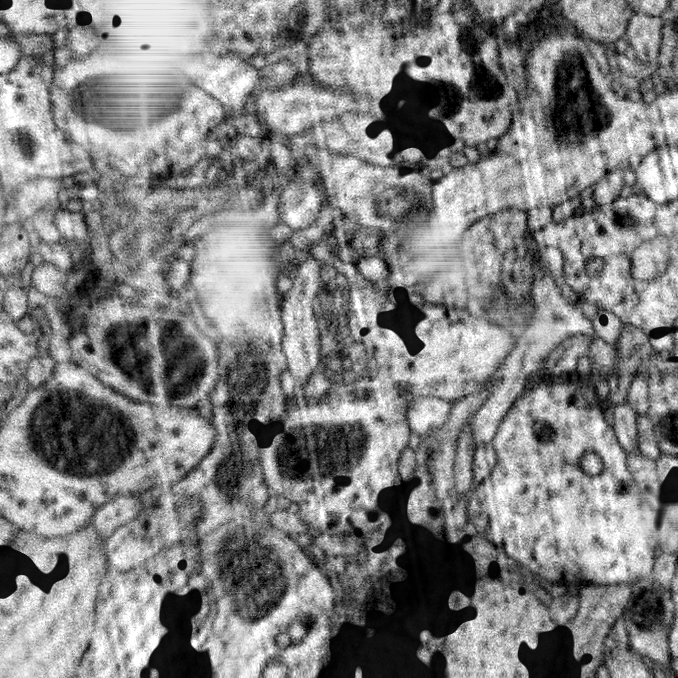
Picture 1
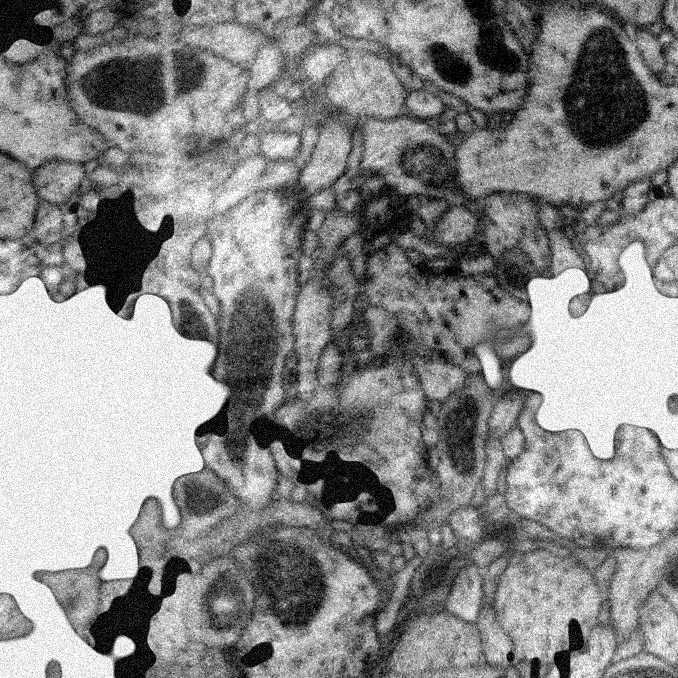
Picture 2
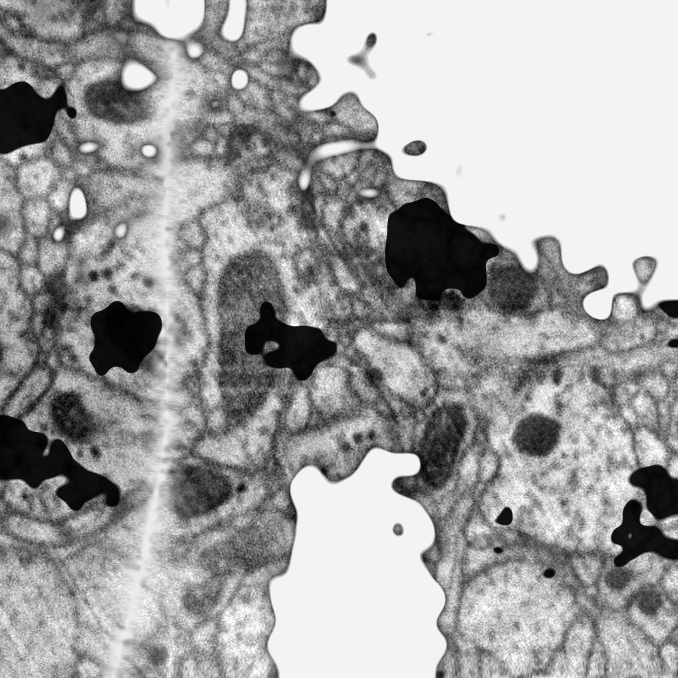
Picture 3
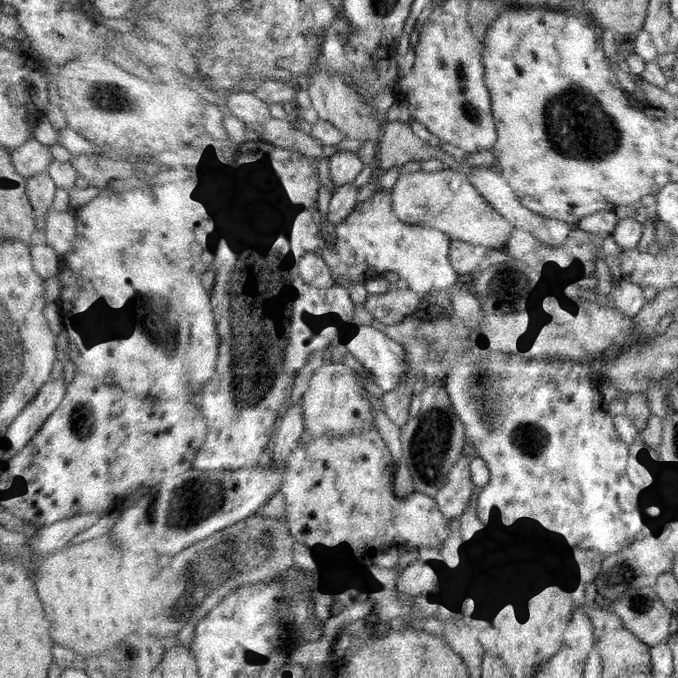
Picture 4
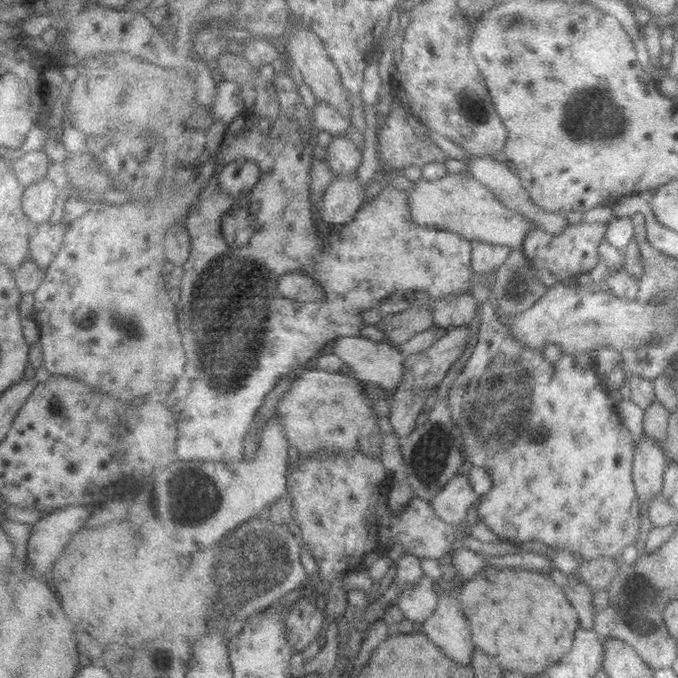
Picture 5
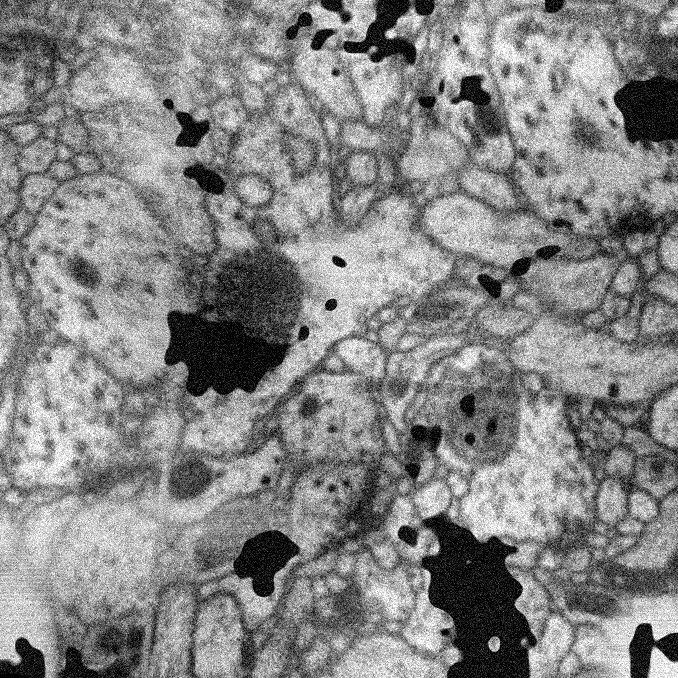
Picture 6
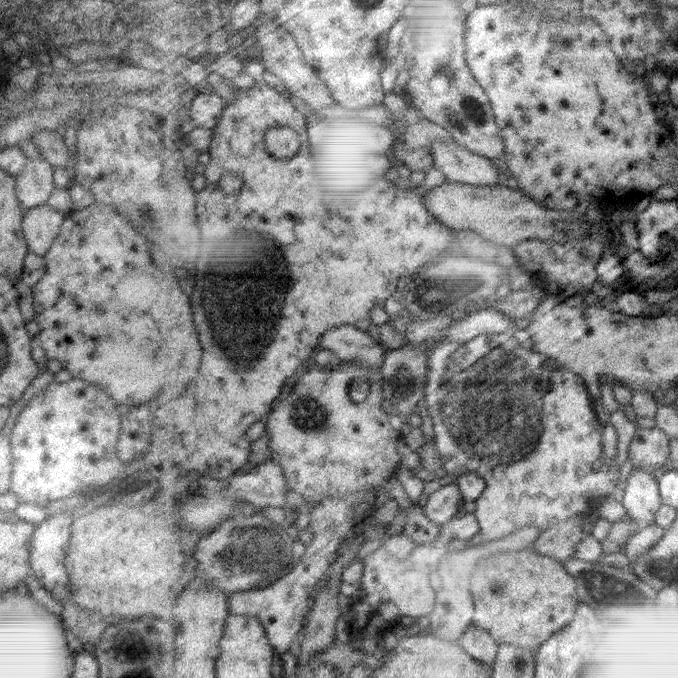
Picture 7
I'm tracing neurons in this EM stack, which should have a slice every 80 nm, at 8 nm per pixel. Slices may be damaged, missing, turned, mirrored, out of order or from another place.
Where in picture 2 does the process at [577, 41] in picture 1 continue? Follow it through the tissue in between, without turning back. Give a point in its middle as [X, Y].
[599, 121]

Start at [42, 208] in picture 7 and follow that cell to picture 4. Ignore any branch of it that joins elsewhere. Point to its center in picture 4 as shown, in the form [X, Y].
[60, 226]

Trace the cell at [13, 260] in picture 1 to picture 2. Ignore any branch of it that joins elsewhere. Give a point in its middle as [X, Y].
[48, 225]

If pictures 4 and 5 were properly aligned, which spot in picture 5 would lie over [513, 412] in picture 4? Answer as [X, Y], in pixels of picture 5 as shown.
[522, 411]

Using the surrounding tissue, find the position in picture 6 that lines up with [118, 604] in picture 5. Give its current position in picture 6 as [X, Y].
[103, 589]

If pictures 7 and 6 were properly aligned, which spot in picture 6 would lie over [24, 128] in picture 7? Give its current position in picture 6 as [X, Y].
[35, 105]

